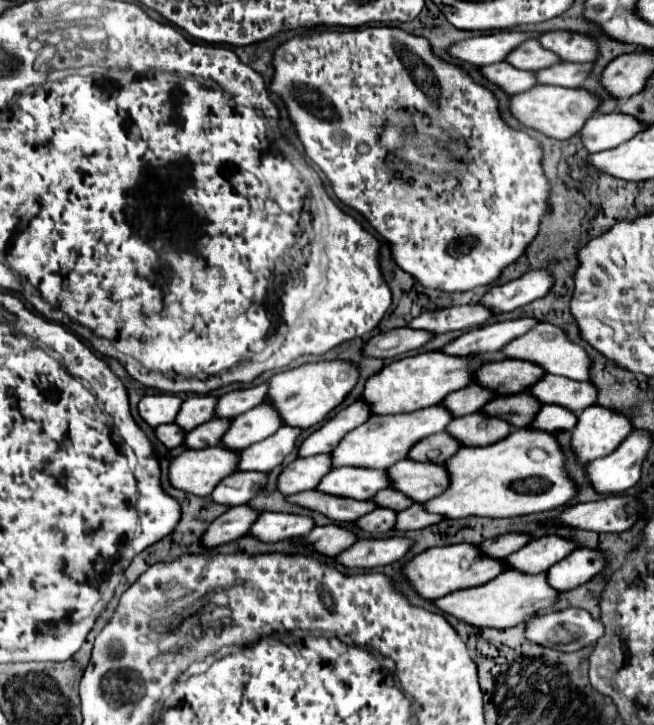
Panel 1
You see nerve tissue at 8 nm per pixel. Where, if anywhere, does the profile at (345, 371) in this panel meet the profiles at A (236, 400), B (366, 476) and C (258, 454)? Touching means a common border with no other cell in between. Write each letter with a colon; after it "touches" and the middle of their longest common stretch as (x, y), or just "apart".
A: touches (266, 391)
B: apart
C: touches (292, 426)

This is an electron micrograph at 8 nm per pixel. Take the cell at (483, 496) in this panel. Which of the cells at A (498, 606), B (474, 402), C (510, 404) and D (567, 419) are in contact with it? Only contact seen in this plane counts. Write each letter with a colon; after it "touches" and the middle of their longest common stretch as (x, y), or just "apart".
A: apart
B: apart
C: touches (519, 427)
D: touches (541, 430)

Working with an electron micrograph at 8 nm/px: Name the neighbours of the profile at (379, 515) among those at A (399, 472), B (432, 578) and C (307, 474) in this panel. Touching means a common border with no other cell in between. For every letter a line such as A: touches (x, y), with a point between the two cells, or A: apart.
A: apart
B: apart
C: apart

